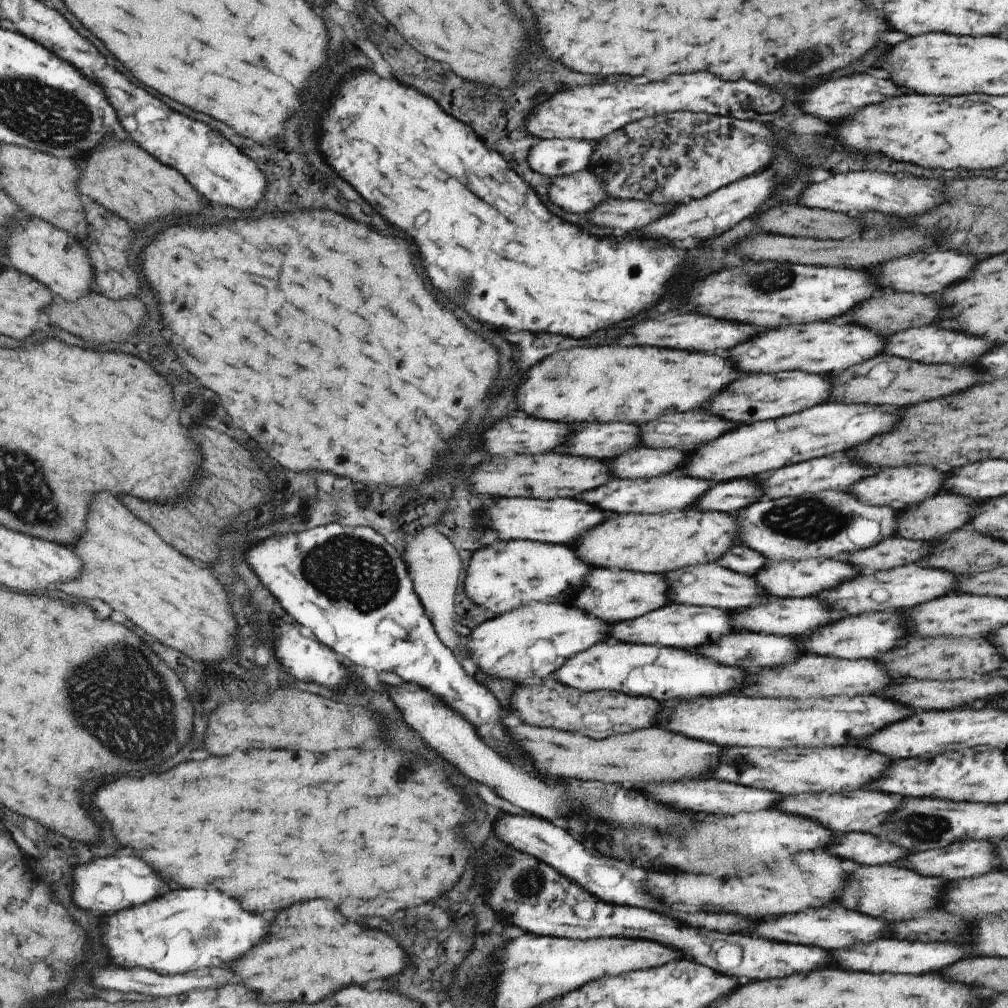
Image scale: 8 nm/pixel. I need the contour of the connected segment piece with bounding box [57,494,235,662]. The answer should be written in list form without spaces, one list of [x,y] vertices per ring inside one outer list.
[[[95,494],[95,498],[91,498],[85,518],[85,534],[79,536],[79,542],[75,542],[71,548],[83,562],[83,570],[79,578],[67,584],[59,584],[57,590],[77,600],[95,598],[105,602],[107,607],[121,612],[129,622],[139,626],[147,636],[155,638],[167,648],[179,650],[193,662],[215,662],[231,654],[235,622],[229,614],[225,590],[205,568],[197,568],[196,562],[163,543],[147,524],[138,520],[130,511],[127,512],[118,498],[109,494]]]

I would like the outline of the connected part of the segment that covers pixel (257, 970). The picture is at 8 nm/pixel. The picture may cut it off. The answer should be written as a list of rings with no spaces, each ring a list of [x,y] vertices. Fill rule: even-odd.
[[[311,900],[279,910],[263,942],[253,946],[243,958],[233,960],[229,968],[239,976],[239,984],[257,994],[259,1002],[307,1002],[321,1000],[347,986],[341,982],[363,984],[367,980],[387,978],[403,970],[403,966],[403,952],[387,934],[351,924],[323,900]],[[255,954],[263,962],[255,962]],[[269,954],[281,954],[281,960],[269,958]]]

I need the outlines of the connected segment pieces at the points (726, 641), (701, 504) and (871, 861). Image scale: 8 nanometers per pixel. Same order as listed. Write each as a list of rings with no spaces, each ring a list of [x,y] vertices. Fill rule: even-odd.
[[[743,630],[737,634],[725,634],[715,642],[703,644],[695,652],[701,654],[703,658],[711,658],[711,662],[719,662],[723,666],[739,666],[743,670],[751,670],[751,674],[757,672],[759,668],[779,666],[779,664],[785,664],[785,662],[793,660],[795,656],[799,656],[795,650],[793,638],[765,636],[765,634],[753,634],[753,632],[743,632]]]
[[[731,480],[731,482],[719,482],[719,484],[711,486],[711,490],[707,490],[707,494],[703,494],[703,498],[695,500],[693,508],[707,510],[707,512],[734,514],[763,498],[759,484],[753,484],[749,480]]]
[[[837,834],[835,842],[831,844],[831,854],[861,866],[877,866],[891,864],[905,852],[897,846],[877,842],[877,838],[869,834]]]

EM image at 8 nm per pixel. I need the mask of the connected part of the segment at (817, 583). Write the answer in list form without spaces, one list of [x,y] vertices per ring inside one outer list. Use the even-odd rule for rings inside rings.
[[[809,558],[801,560],[801,562],[793,560],[791,564],[789,562],[767,560],[765,566],[753,574],[753,578],[763,588],[763,592],[767,592],[771,596],[777,596],[777,598],[791,598],[791,596],[813,596],[821,590],[833,588],[835,584],[843,584],[845,580],[853,578],[855,572],[860,573],[859,570],[855,570],[855,566],[851,566],[841,558]]]

